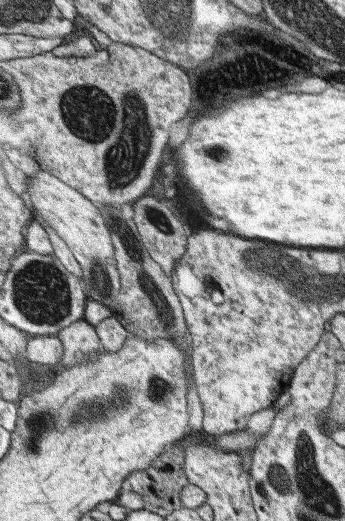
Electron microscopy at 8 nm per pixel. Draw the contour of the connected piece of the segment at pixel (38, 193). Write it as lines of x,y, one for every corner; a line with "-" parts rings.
50,171
39,172
36,177
32,177
30,188
27,188
25,194
29,195
30,205
36,214
44,215
75,252
76,260
84,267
82,279
86,282
88,300
99,301
112,308
112,304
121,295
123,282
114,239
116,235
110,228
109,221
105,219
102,209
77,188
70,186
61,177
50,174

